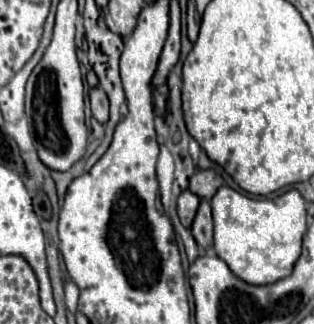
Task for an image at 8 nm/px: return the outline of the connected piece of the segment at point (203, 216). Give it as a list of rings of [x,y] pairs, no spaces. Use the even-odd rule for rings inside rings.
[[[200,200],[194,224],[192,224],[192,234],[196,238],[196,242],[204,248],[208,248],[212,244],[212,212],[210,212],[210,204],[206,200]]]

